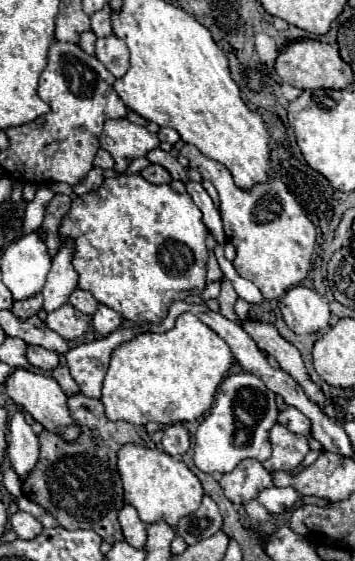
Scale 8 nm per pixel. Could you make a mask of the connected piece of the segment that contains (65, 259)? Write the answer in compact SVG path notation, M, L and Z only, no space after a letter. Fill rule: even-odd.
M63 240L57 256L53 258L53 266L43 288L45 312L53 312L55 308L67 304L71 292L77 288L77 272L71 264L71 258L73 258L73 242Z

